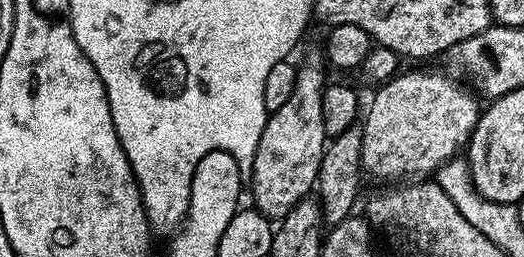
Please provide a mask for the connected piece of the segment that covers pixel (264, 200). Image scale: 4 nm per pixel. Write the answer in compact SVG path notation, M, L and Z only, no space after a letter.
M322 53L311 54L295 71L295 83L289 92L289 100L281 108L270 111L261 140L257 144L257 156L249 175L251 194L255 197L254 209L272 220L281 220L301 199L316 189L323 148L329 139L325 124L321 124L321 100L323 88L329 78L323 75L325 58Z

